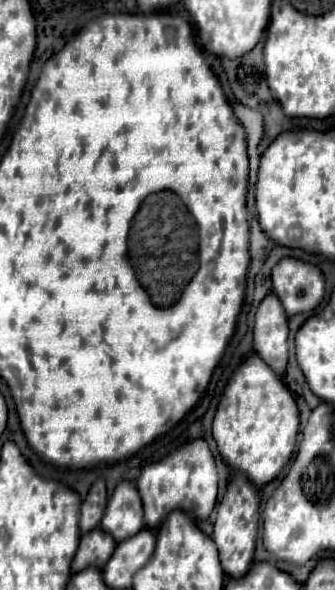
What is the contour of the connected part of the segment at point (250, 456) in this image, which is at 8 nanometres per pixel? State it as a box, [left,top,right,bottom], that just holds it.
[213,354,299,486]

